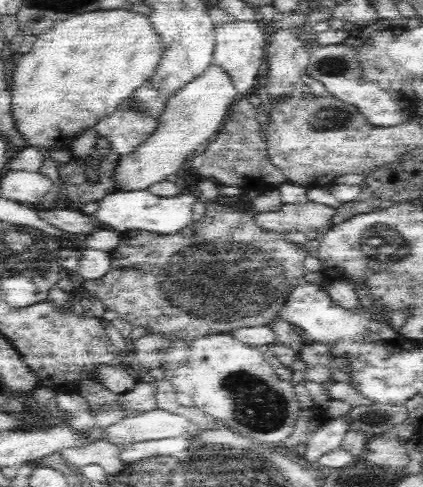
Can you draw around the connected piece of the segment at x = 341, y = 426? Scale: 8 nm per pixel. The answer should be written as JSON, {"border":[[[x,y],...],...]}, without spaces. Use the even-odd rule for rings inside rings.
{"border":[[[344,416],[328,420],[316,428],[316,432],[310,436],[307,443],[304,457],[306,460],[302,460],[302,462],[316,465],[323,455],[341,448],[341,442],[348,430],[348,419],[344,419]]]}

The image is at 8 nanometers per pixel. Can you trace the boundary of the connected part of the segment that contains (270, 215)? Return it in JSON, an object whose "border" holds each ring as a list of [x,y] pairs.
{"border":[[[321,203],[285,204],[279,210],[256,214],[255,223],[273,233],[304,232],[313,236],[316,230],[324,227],[334,216],[335,208]]]}

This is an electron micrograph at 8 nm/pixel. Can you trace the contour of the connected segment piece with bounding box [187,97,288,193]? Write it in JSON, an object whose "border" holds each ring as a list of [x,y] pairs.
{"border":[[[246,97],[236,99],[206,150],[188,161],[189,168],[196,168],[198,174],[217,182],[219,186],[239,186],[245,192],[268,192],[288,182],[284,173],[269,159],[267,141],[262,138],[263,129],[256,115],[255,108]]]}

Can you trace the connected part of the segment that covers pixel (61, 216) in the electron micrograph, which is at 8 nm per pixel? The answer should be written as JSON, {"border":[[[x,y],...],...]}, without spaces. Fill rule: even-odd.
{"border":[[[41,208],[38,216],[48,224],[67,232],[68,234],[92,235],[102,231],[91,215],[85,215],[80,210]]]}

